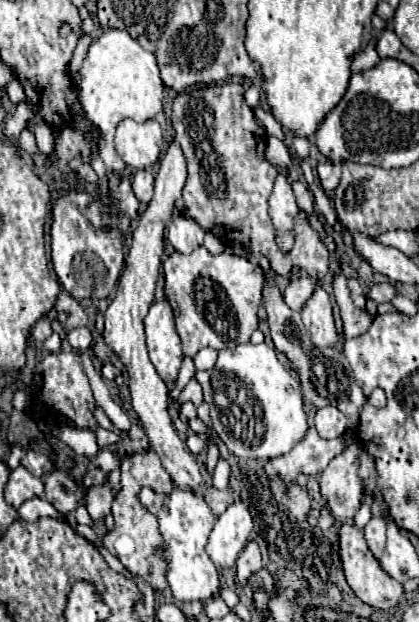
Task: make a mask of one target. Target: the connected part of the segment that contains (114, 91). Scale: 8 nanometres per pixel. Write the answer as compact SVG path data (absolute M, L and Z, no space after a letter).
M104 30L88 48L80 70L80 106L86 118L104 132L99 156L112 172L120 176L126 165L114 146L114 130L118 122L132 118L136 122L146 122L162 112L162 92L164 84L160 80L160 70L152 52L144 50L126 30Z

